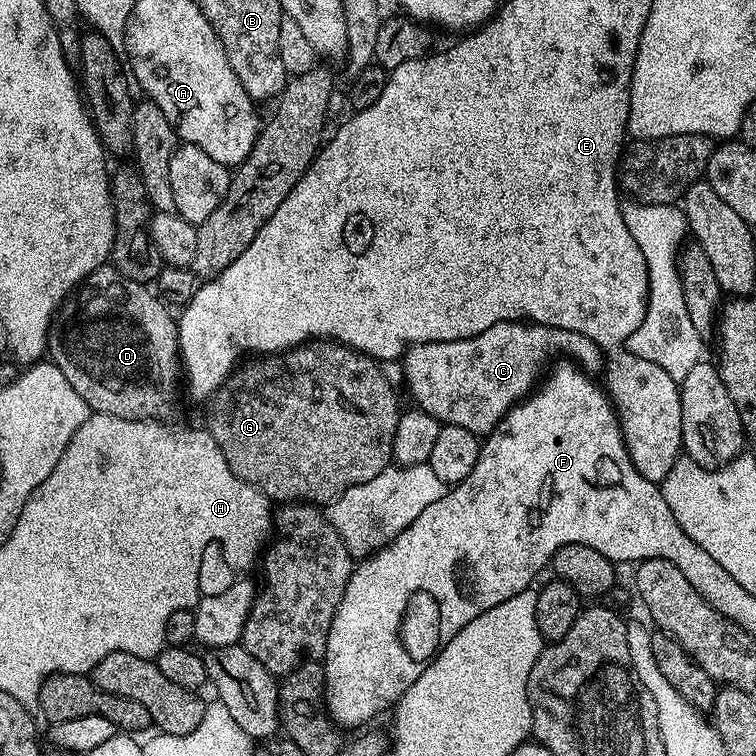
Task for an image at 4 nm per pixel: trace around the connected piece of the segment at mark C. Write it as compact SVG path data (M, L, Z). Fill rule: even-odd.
M515 320L490 326L490 330L482 330L482 334L474 338L454 342L413 344L402 357L402 367L406 388L412 391L413 398L420 403L417 404L419 411L428 412L434 419L439 420L441 425L462 426L475 436L483 438L495 430L498 422L510 409L537 387L545 371L544 363L551 356L567 358L589 374L596 374L596 371L599 373L605 367L605 353L590 338L582 334L574 334L570 330L558 330L541 324Z

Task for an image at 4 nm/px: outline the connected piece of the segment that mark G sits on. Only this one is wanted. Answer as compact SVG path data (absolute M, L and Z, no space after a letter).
M309 342L301 344L298 348L290 348L286 352L264 354L259 358L252 358L241 363L223 386L210 397L210 403L207 405L209 408L206 430L214 438L214 442L218 442L230 470L234 470L238 478L242 478L247 484L257 488L270 501L303 502L324 506L340 499L344 492L353 491L360 483L370 481L376 474L380 474L385 467L393 463L392 443L402 411L402 405L396 401L396 392L394 385L385 378L383 367L371 356L365 356L363 352L355 352L353 348L347 348L345 344Z

